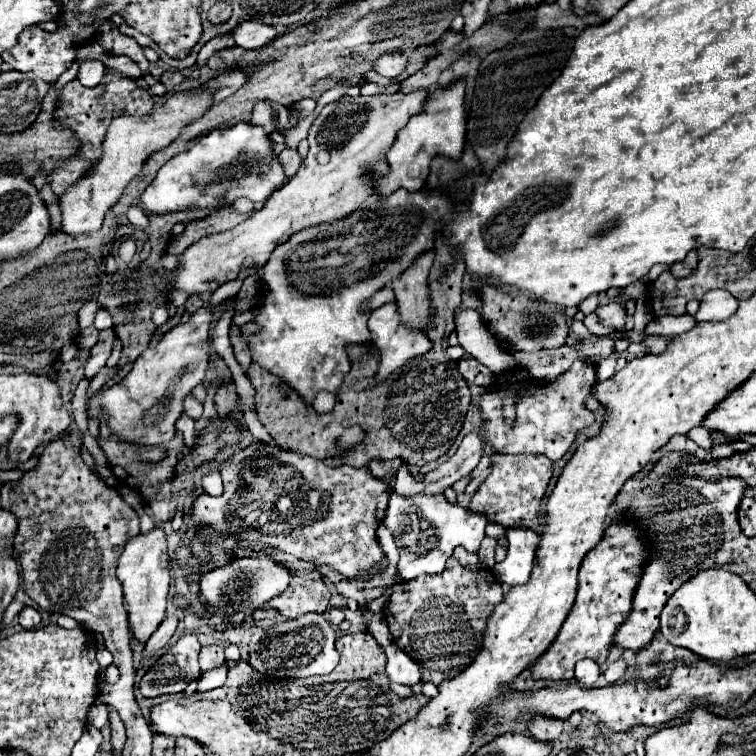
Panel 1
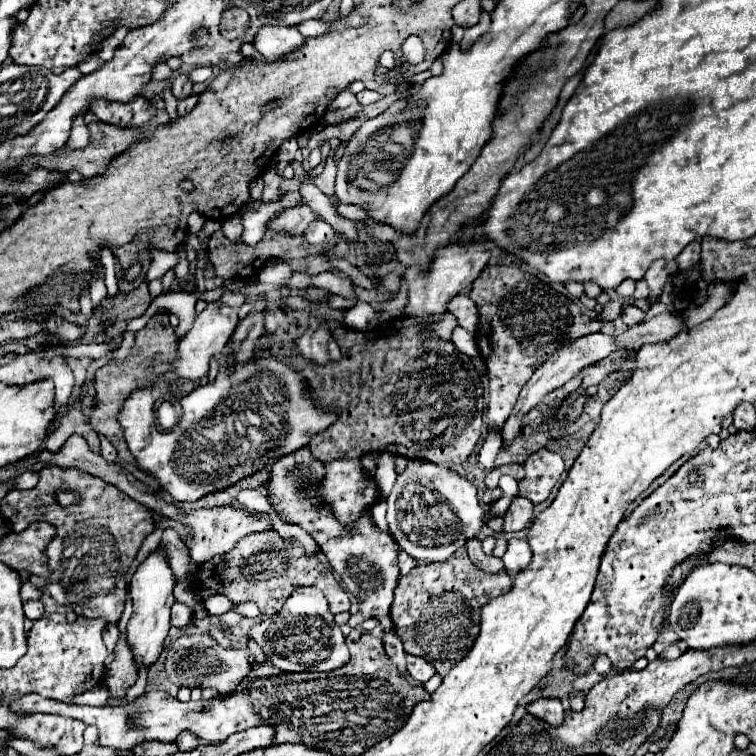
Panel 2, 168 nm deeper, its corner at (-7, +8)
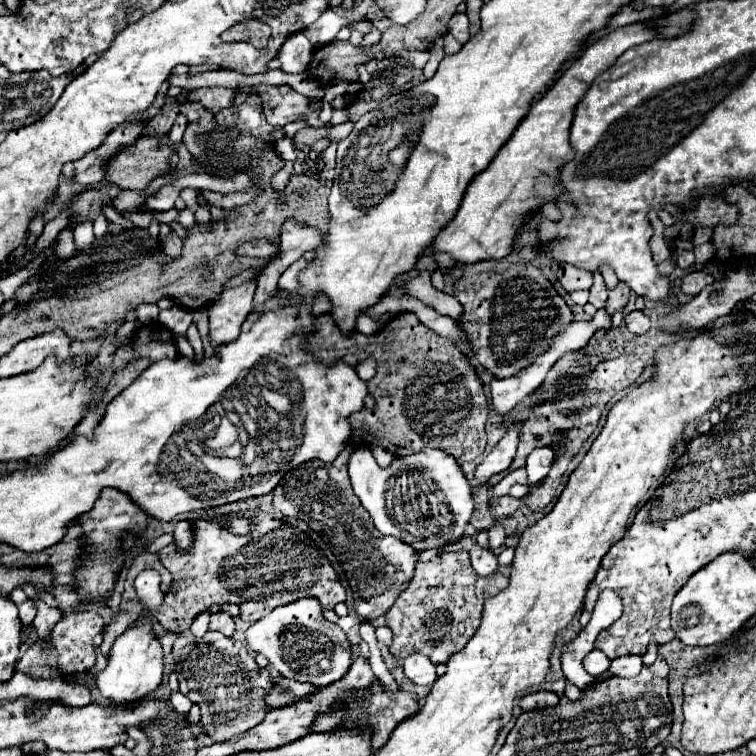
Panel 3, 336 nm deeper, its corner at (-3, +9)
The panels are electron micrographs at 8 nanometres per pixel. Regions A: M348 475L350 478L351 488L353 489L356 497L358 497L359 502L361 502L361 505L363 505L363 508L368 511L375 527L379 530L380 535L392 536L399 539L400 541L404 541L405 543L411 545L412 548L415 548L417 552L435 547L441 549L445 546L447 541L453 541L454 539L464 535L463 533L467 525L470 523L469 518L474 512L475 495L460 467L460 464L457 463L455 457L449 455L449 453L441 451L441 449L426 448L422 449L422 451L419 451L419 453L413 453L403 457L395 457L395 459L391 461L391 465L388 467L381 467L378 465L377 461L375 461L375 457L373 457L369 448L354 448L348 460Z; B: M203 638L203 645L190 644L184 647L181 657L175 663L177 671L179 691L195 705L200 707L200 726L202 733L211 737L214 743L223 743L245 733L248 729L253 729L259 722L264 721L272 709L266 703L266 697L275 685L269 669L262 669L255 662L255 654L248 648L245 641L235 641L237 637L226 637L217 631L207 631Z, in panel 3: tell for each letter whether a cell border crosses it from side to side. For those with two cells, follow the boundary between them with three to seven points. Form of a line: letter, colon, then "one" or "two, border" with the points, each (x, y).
A: one
B: one

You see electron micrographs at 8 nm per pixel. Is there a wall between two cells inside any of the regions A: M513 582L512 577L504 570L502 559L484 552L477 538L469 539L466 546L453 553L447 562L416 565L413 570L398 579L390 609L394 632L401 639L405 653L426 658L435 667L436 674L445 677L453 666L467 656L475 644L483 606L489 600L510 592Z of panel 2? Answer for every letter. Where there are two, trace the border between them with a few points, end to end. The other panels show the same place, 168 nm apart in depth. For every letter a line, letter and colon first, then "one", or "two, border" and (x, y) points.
A: two, border (466, 546), (468, 557), (484, 571), (495, 572), (503, 570)

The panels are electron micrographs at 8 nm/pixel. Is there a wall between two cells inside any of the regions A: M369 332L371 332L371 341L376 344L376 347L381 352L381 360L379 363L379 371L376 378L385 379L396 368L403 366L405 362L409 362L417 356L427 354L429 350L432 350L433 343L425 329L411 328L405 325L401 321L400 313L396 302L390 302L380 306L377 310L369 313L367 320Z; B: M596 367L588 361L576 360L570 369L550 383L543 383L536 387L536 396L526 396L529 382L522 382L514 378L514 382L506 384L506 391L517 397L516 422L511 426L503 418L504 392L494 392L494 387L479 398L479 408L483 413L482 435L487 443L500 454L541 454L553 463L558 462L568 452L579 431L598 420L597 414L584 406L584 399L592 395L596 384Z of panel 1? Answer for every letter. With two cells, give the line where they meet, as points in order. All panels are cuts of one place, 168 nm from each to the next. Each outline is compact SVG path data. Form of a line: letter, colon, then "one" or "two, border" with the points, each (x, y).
A: one
B: one

